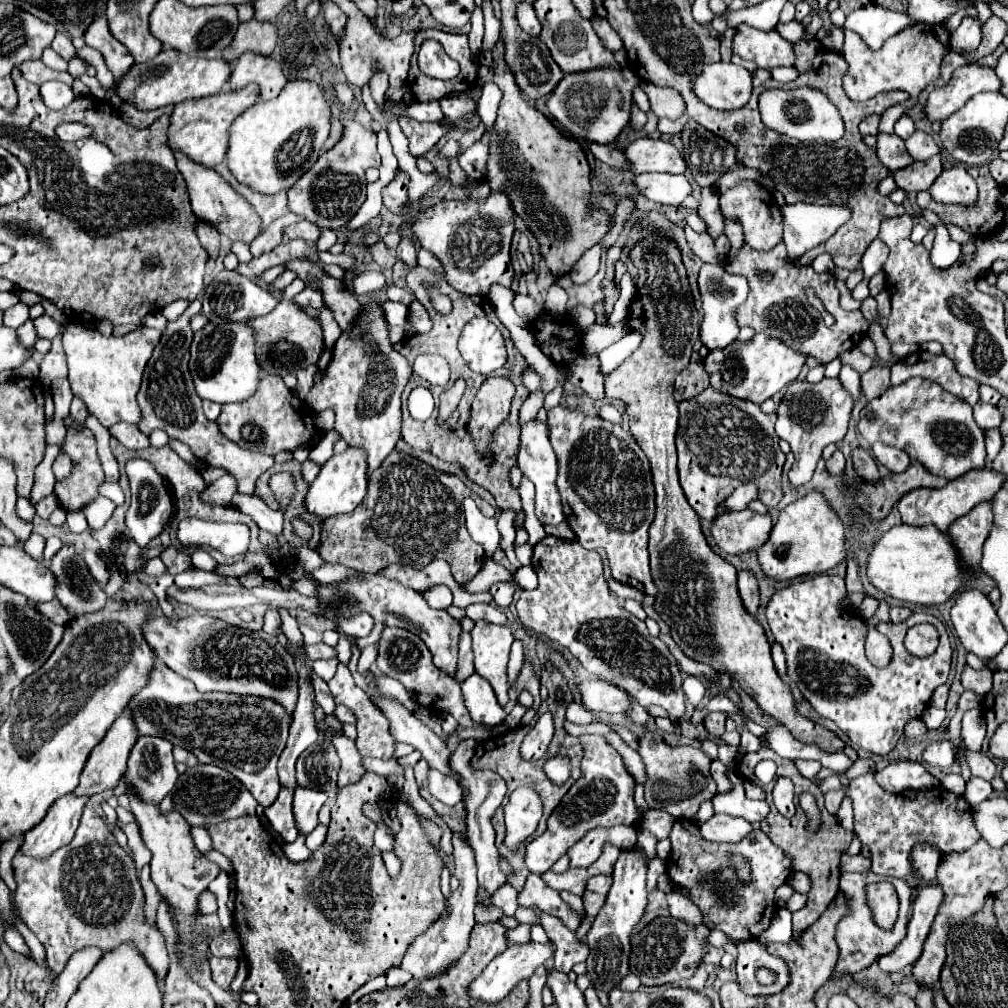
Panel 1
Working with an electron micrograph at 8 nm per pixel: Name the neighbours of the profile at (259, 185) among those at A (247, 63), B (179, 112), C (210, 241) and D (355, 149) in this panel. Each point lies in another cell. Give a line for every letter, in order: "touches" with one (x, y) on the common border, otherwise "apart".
A: touches (275, 96)
B: touches (230, 126)
C: apart
D: touches (305, 172)

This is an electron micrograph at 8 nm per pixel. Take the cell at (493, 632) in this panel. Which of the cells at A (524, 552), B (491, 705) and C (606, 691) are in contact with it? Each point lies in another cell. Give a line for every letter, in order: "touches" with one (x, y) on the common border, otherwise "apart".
A: apart
B: touches (491, 688)
C: apart

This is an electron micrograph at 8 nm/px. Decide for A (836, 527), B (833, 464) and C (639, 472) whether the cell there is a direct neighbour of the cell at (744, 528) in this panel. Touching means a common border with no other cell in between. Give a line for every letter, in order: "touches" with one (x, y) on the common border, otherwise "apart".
A: touches (768, 537)
B: apart
C: apart

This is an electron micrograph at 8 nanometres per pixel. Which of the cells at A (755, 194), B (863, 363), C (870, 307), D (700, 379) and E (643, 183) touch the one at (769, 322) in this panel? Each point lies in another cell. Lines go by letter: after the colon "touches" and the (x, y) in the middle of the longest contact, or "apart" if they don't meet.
A: touches (760, 250)
B: touches (846, 350)
C: touches (864, 317)
D: apart
E: apart

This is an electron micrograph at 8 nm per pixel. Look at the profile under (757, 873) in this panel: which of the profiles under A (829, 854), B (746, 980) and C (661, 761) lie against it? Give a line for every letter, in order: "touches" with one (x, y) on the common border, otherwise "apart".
A: touches (779, 849)
B: touches (747, 940)
C: touches (684, 818)

